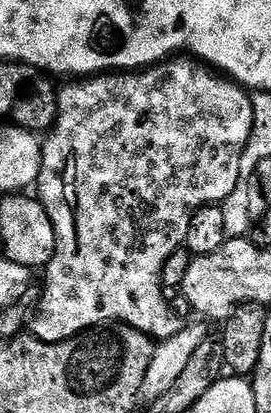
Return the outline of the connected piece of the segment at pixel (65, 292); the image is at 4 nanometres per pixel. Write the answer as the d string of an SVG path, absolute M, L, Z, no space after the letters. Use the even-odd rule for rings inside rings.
M172 56L165 62L134 72L108 72L83 76L68 82L71 83L64 90L62 88L58 91L55 125L41 142L43 159L37 183L37 197L47 210L55 229L55 255L45 268L47 283L43 286L43 299L37 302L37 309L30 319L30 333L43 342L63 342L74 334L82 334L84 330L97 326L122 324L140 330L152 340L175 337L184 328L185 322L182 317L173 316L170 301L166 297L163 299L165 290L160 285L162 268L184 245L192 214L205 205L222 204L241 183L241 175L244 173L241 168L243 149L247 146L255 123L251 94L239 83L190 56Z

